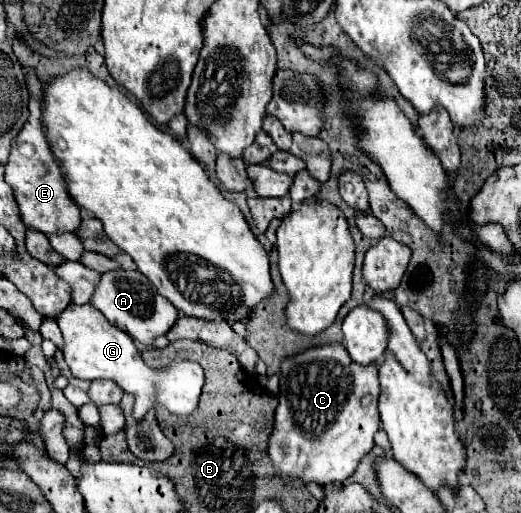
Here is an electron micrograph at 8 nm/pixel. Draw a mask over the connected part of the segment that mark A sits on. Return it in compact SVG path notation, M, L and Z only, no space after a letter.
M123 268L101 274L89 304L97 308L111 324L115 324L129 336L137 338L145 346L151 346L155 336L165 334L179 316L177 308L173 308L173 304L169 304L169 300L165 300L165 296L161 296L157 288L153 288L153 284L149 284L147 276L141 276L141 272L137 270Z

